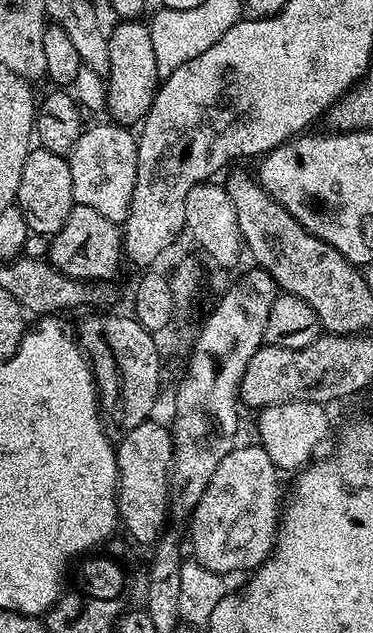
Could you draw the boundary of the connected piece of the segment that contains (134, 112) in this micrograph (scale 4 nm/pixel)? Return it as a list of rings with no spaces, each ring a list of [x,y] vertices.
[[[138,19],[120,20],[117,25],[108,38],[110,66],[106,73],[106,112],[115,123],[132,126],[143,121],[150,110],[162,77],[158,74],[158,61],[154,59],[154,42],[150,42],[148,24]]]

